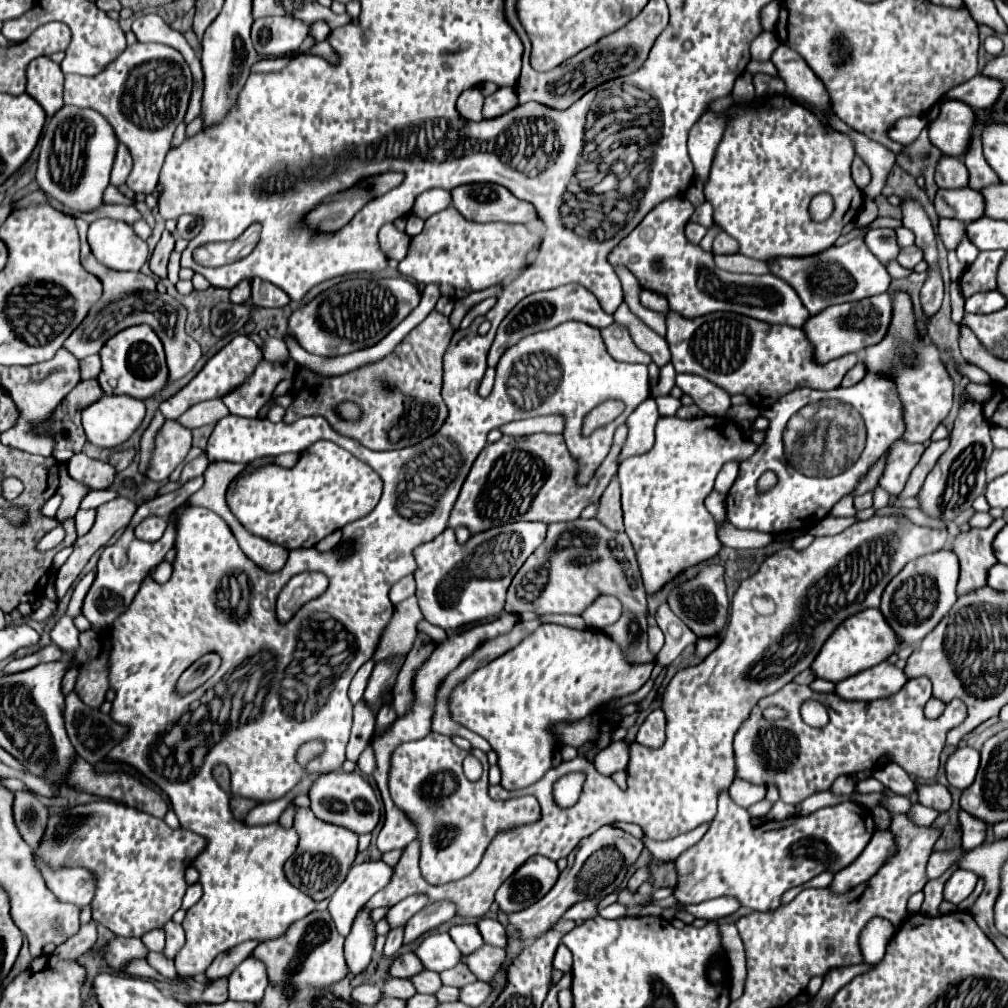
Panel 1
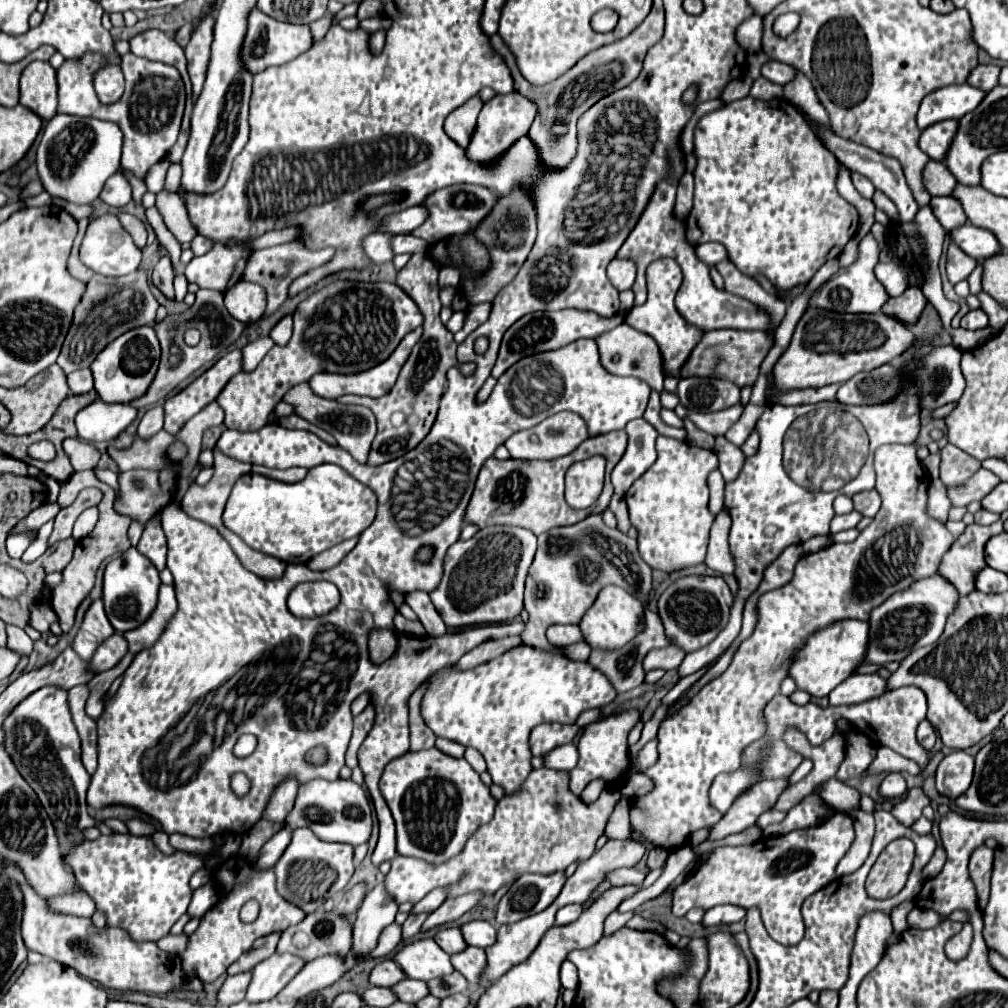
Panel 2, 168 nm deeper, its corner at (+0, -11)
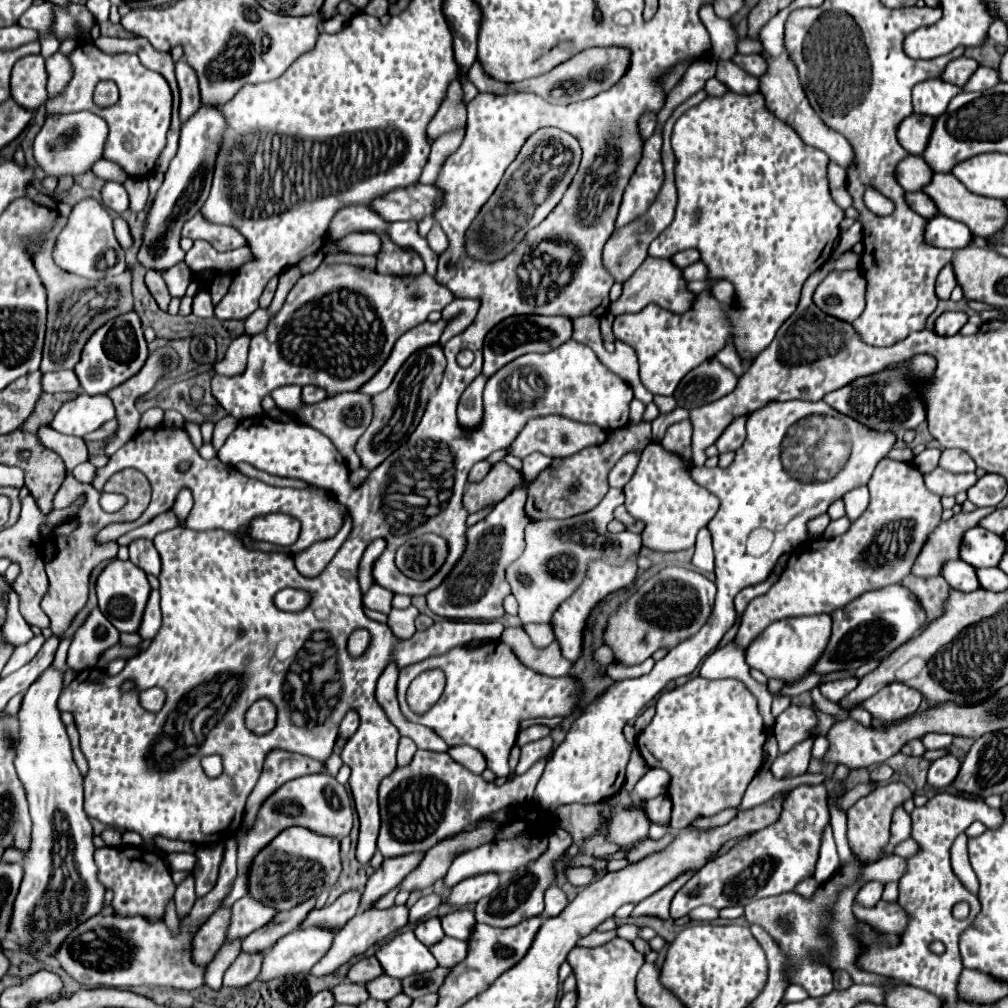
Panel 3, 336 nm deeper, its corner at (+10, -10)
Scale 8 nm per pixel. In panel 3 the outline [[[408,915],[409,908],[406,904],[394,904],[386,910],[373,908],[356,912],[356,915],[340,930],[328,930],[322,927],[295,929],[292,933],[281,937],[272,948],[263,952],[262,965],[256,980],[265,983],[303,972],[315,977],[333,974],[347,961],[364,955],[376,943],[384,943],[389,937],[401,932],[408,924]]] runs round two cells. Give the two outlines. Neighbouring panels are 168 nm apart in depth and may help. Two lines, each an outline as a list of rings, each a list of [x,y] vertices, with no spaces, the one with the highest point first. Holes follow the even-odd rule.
[[[406,904],[393,905],[386,910],[380,909],[367,909],[356,912],[352,919],[345,923],[344,927],[337,930],[334,936],[331,947],[326,951],[323,958],[309,969],[310,976],[321,977],[330,975],[336,972],[341,965],[351,961],[354,957],[364,955],[376,943],[384,943],[389,937],[401,932],[402,928],[408,924],[409,908]]]
[[[308,927],[299,928],[288,933],[285,937],[281,937],[272,948],[268,948],[263,952],[262,965],[259,975],[257,975],[257,982],[265,983],[273,981],[277,978],[284,978],[286,976],[295,976],[309,972],[324,954],[331,947],[332,940],[336,935],[337,930],[328,930],[322,927]]]

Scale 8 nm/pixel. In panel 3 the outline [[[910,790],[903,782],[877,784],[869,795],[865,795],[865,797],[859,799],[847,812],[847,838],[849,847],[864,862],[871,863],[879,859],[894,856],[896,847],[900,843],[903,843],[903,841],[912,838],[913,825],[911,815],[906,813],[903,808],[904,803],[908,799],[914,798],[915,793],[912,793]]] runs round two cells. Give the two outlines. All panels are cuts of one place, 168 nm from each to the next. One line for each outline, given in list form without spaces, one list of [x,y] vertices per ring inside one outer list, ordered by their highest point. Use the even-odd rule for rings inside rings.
[[[903,782],[877,784],[869,795],[865,795],[847,812],[847,838],[849,847],[867,863],[879,860],[881,850],[888,843],[891,834],[893,814],[897,807],[903,807],[915,793]]]
[[[897,807],[893,814],[889,841],[881,850],[879,859],[894,856],[896,847],[903,843],[903,841],[912,838],[912,830],[911,815],[906,813],[903,807]]]

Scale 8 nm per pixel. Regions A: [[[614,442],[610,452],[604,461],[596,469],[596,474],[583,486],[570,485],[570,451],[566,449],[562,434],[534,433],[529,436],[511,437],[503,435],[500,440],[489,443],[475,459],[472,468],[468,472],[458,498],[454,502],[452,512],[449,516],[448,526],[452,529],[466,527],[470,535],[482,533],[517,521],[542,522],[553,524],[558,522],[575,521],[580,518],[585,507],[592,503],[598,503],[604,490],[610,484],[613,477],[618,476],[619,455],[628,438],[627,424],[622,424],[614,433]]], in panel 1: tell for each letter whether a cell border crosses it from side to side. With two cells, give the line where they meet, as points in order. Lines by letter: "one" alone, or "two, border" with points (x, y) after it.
A: one

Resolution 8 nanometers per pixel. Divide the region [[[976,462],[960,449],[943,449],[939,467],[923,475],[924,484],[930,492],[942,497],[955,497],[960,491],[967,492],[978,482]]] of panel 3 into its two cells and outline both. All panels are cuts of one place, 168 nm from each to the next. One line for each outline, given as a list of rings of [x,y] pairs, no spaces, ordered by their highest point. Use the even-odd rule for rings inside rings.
[[[943,449],[939,460],[940,468],[952,473],[976,472],[976,462],[972,457],[960,449]]]
[[[940,466],[923,477],[926,488],[940,498],[955,497],[960,491],[967,492],[979,479],[975,472],[952,473],[940,468]]]

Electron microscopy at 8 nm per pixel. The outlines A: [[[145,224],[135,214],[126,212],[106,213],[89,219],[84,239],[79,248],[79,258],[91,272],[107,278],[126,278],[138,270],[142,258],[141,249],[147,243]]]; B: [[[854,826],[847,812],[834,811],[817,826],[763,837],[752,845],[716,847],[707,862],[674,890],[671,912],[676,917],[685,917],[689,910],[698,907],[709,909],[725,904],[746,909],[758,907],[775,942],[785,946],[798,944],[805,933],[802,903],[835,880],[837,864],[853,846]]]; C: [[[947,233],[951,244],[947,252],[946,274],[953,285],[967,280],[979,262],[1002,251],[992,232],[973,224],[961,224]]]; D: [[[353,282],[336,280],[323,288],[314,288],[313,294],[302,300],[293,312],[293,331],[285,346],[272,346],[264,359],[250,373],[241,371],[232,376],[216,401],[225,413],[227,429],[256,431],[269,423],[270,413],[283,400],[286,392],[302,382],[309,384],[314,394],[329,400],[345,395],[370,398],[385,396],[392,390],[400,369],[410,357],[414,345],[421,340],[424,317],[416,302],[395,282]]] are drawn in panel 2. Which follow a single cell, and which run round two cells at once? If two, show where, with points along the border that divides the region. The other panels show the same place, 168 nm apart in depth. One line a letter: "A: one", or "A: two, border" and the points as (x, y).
A: two, border (117, 213), (116, 215), (121, 225), (140, 249)
B: one
C: two, border (951, 243), (958, 246), (978, 262)
D: two, border (422, 327), (410, 331), (384, 361), (368, 370), (357, 374), (317, 372), (307, 383)

